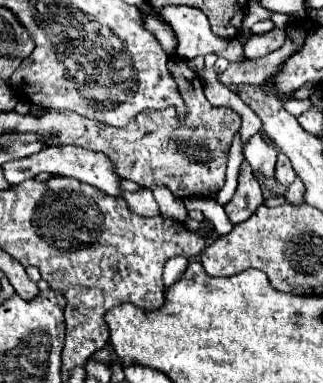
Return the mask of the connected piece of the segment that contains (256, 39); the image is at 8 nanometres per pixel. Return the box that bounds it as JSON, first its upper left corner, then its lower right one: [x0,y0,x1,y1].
[243,29,285,59]

